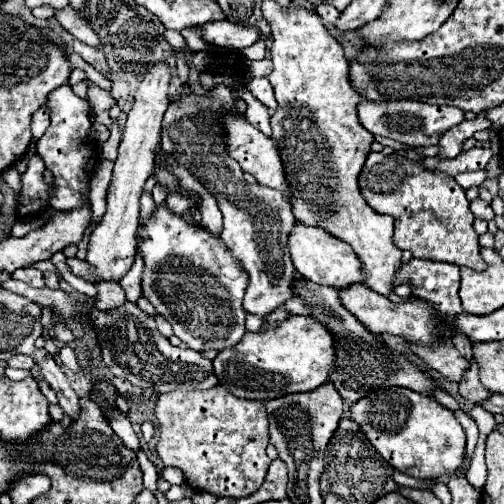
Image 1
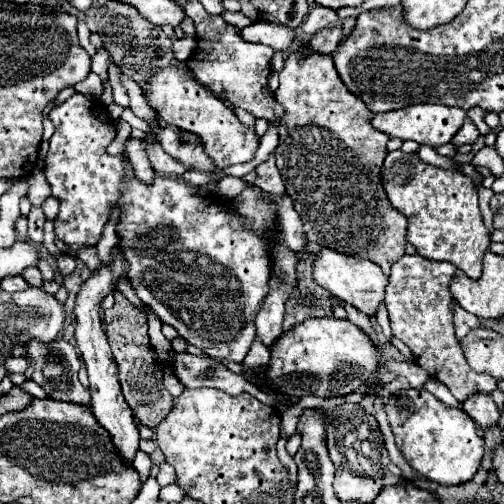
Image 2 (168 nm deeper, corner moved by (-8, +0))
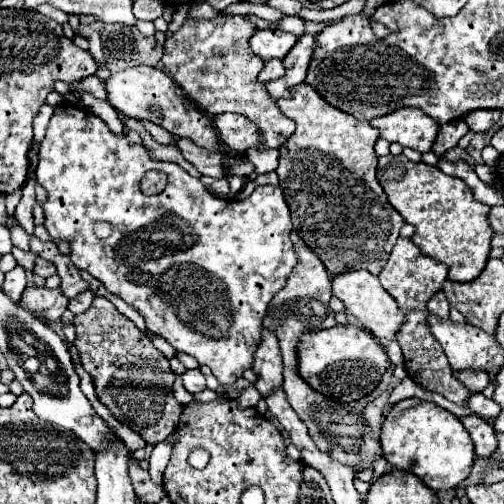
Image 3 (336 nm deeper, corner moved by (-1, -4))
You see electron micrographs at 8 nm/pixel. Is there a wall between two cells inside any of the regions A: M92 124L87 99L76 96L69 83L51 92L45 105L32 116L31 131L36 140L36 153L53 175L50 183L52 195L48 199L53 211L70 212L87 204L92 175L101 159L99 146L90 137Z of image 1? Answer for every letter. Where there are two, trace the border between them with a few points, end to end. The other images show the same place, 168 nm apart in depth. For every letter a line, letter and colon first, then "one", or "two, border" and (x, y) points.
A: two, border (44, 105), (47, 107), (50, 121), (36, 141)

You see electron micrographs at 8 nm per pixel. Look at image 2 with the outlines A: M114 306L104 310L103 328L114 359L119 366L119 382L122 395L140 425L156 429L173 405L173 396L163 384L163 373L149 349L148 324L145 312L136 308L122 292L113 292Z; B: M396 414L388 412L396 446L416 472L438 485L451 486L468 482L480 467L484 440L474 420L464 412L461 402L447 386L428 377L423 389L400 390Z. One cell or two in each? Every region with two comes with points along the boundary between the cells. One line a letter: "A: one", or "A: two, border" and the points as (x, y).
A: one
B: two, border (423, 389), (433, 393), (446, 405), (462, 409)

